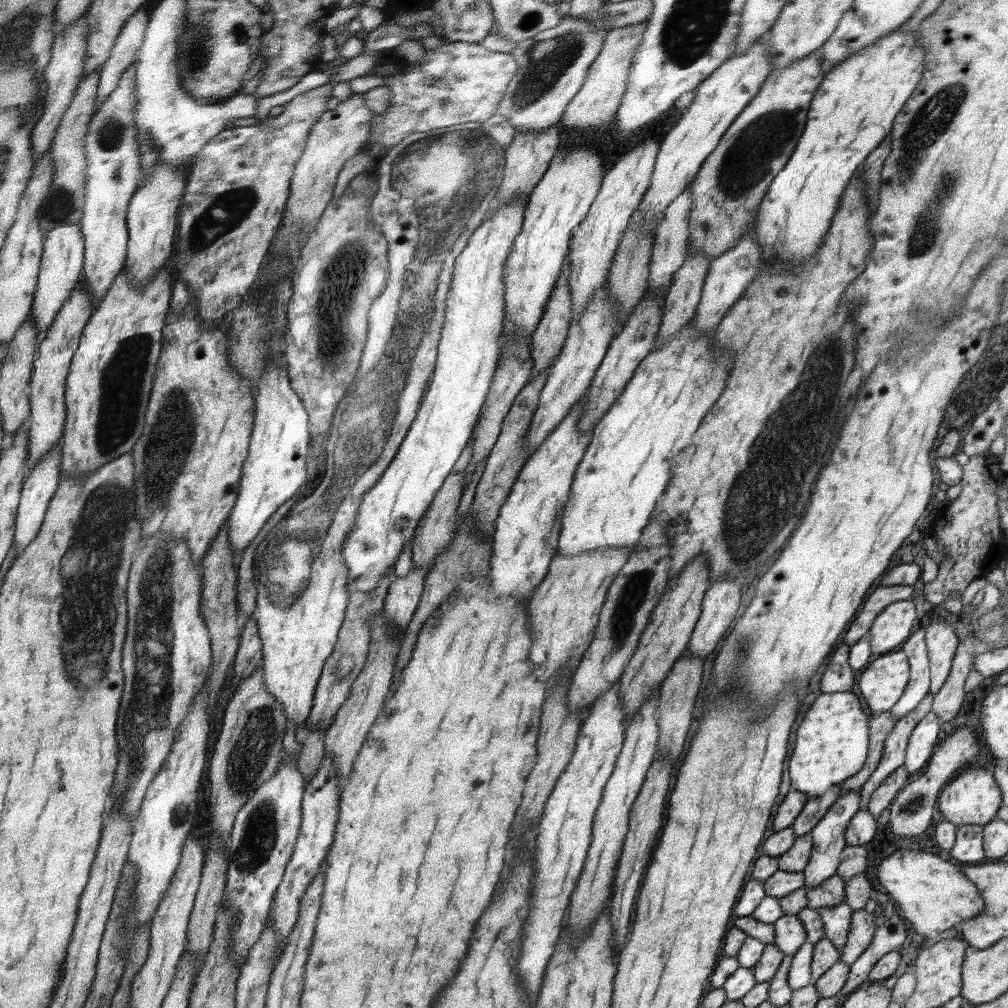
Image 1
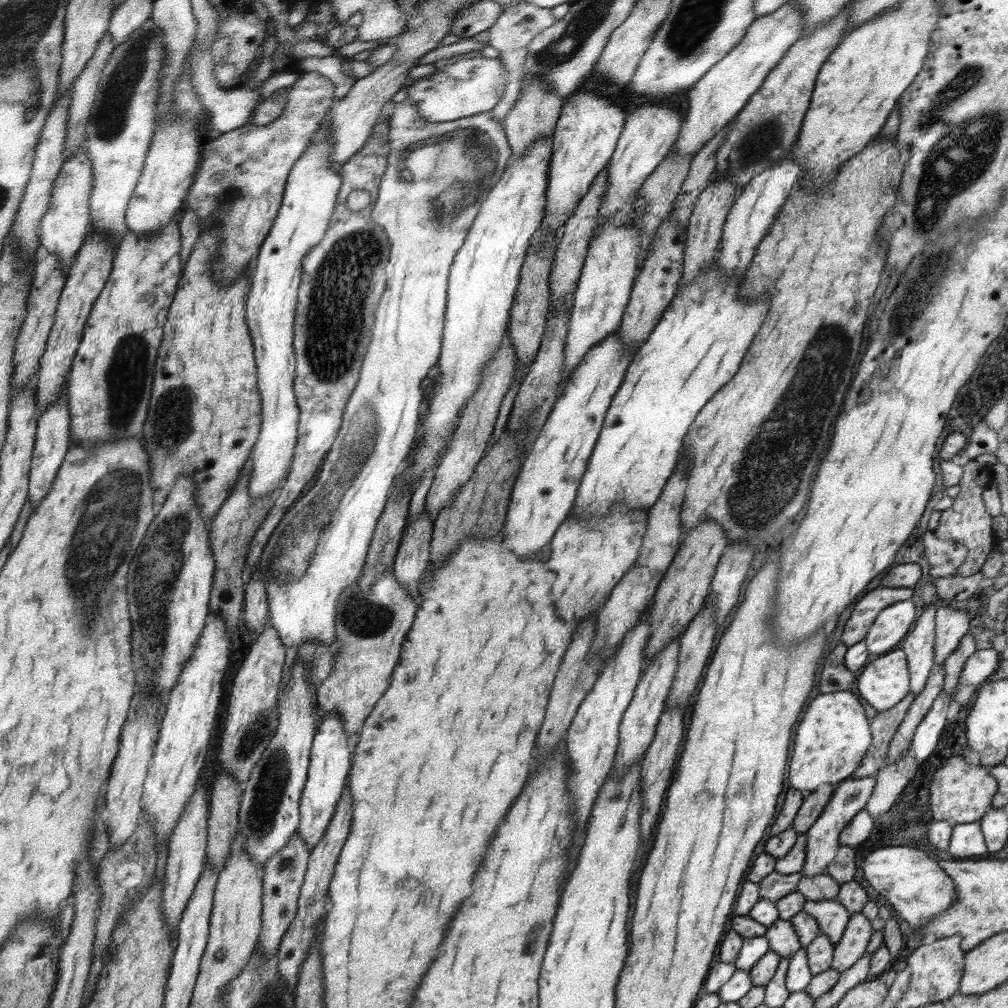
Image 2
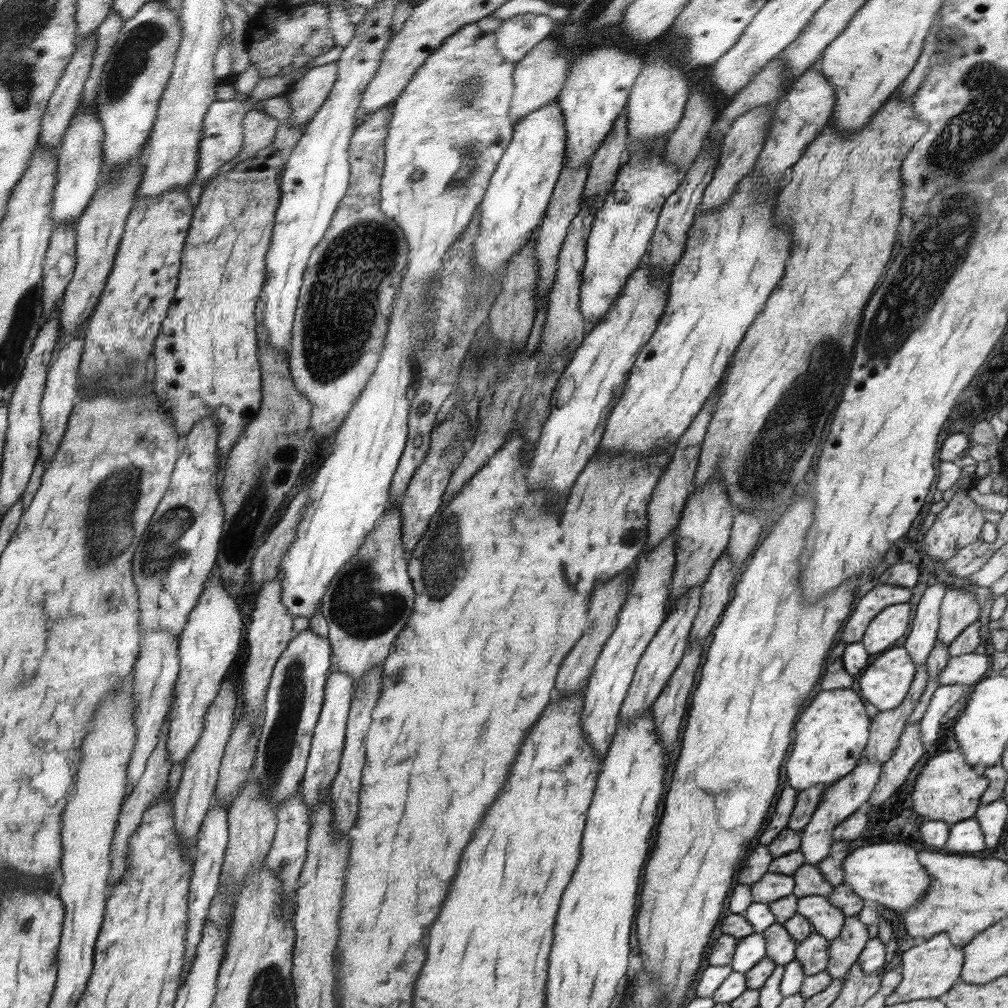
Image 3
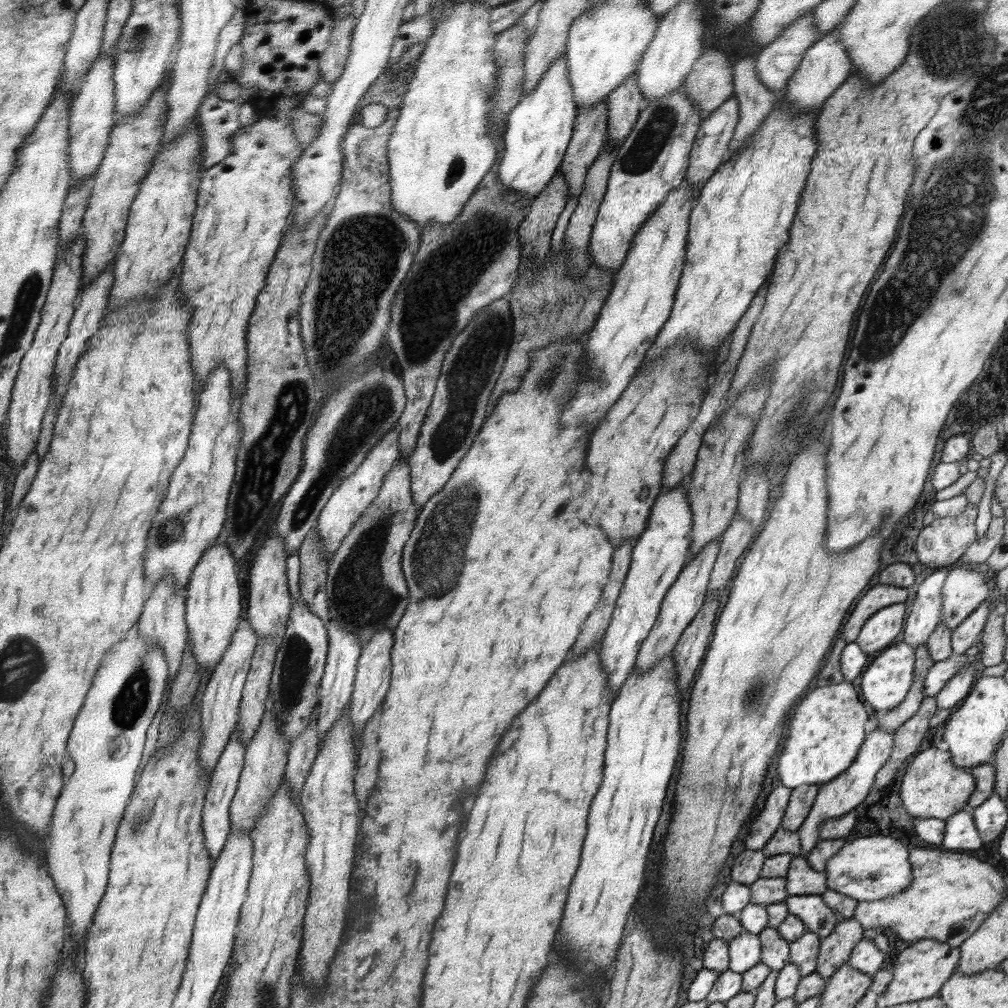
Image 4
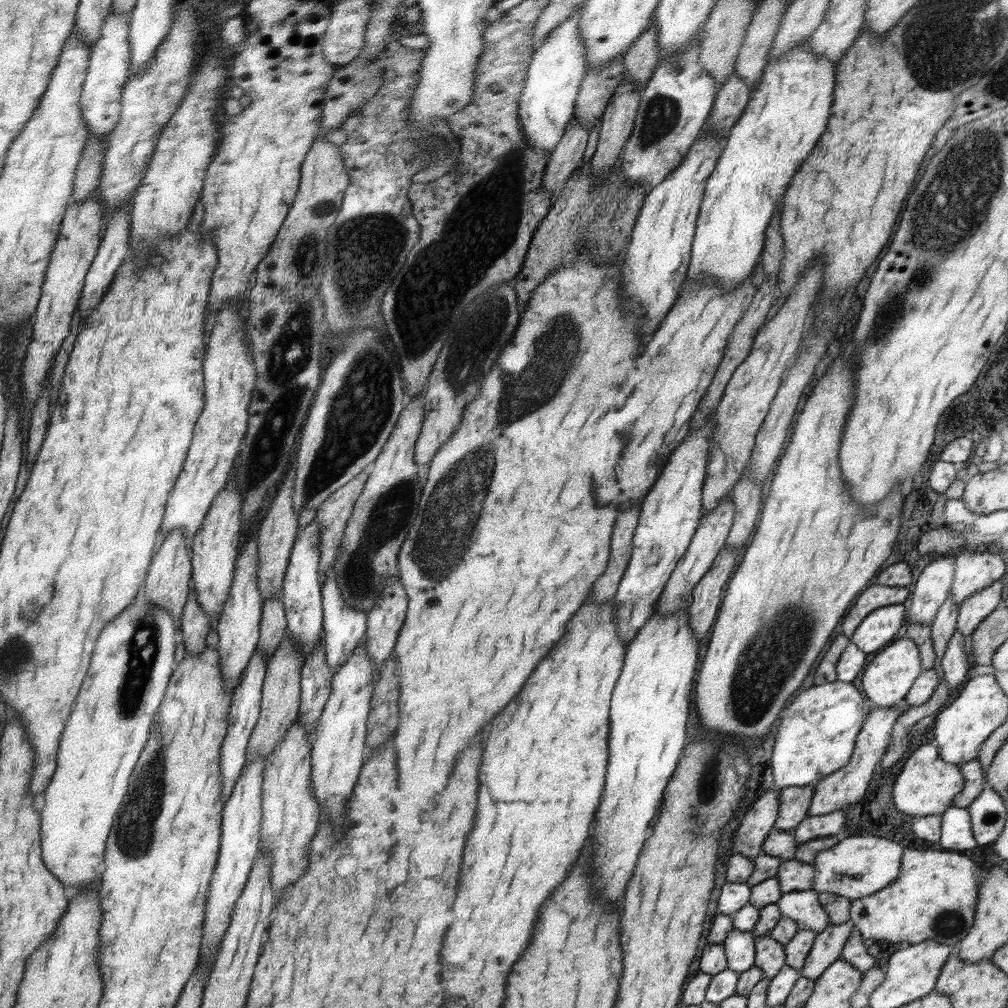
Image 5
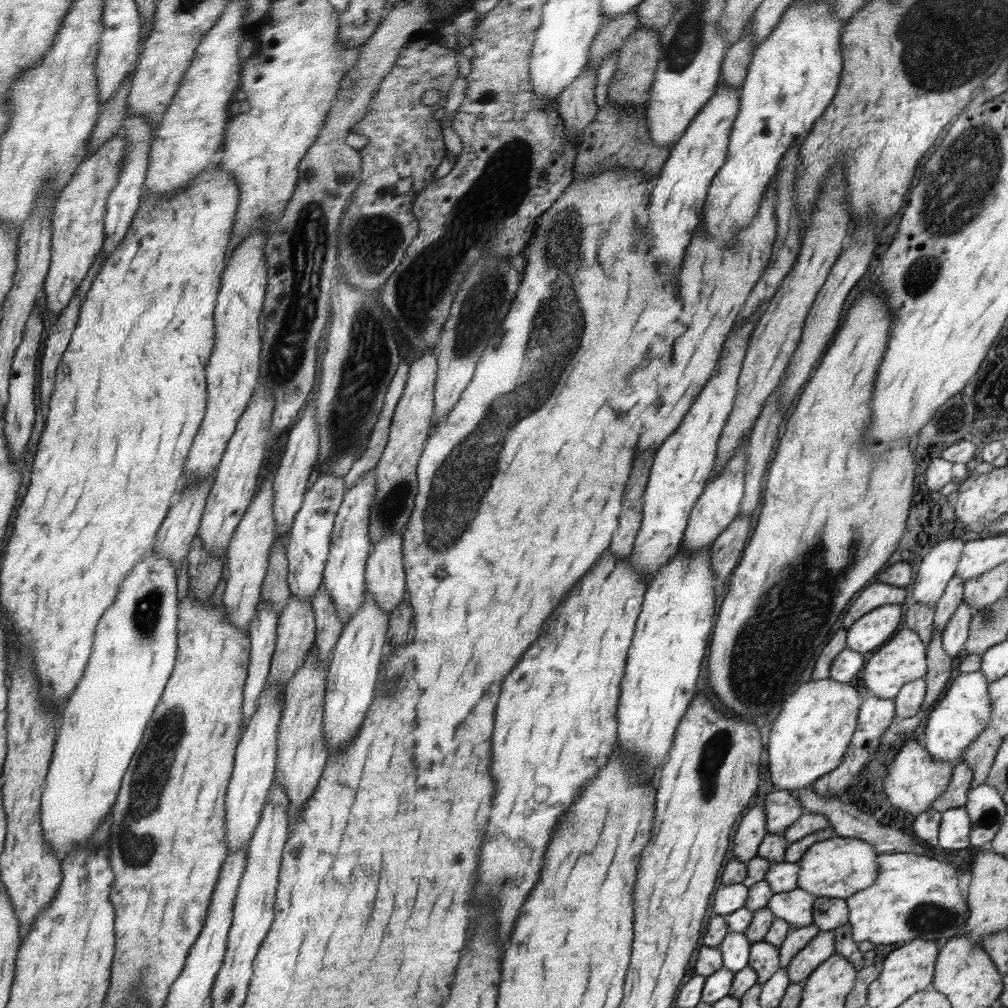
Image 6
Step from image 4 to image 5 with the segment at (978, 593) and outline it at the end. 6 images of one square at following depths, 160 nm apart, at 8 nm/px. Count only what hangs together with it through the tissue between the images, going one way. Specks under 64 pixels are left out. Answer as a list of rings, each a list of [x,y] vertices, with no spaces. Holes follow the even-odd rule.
[[[993,547],[982,552],[966,549],[956,554],[954,570],[951,594],[953,601],[960,604],[971,594],[980,592],[1000,580],[1006,572],[1006,563],[1002,553]]]

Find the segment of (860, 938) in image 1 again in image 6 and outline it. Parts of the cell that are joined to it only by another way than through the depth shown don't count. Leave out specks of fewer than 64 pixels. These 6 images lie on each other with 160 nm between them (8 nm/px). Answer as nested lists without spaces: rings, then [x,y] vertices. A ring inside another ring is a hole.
[[[819,931],[819,933],[796,956],[785,969],[791,983],[804,983],[807,978],[829,956],[836,954],[836,931]]]

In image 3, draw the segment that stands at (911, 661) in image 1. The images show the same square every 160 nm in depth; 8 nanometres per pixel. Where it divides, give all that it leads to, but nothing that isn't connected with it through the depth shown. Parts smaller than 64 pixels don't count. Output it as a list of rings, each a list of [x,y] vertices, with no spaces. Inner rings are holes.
[[[944,583],[933,584],[925,590],[921,601],[916,604],[912,626],[903,645],[916,665],[927,661],[930,651],[938,641],[940,607],[946,589]]]

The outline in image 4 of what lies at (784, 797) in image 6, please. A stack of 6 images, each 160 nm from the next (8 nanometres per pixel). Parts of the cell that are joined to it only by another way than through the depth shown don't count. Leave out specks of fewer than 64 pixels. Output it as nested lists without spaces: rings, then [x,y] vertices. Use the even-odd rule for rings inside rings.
[[[807,784],[792,789],[781,828],[791,832],[797,832],[800,829],[808,817],[819,787],[819,785]]]

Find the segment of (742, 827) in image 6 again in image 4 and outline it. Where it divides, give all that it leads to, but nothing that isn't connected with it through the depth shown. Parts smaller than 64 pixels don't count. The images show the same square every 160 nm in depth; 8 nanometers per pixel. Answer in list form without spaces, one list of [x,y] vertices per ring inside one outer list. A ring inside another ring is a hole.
[[[784,785],[774,788],[764,802],[764,808],[759,809],[757,818],[752,820],[748,834],[744,837],[742,848],[762,850],[766,843],[781,828],[782,820],[792,789]]]

